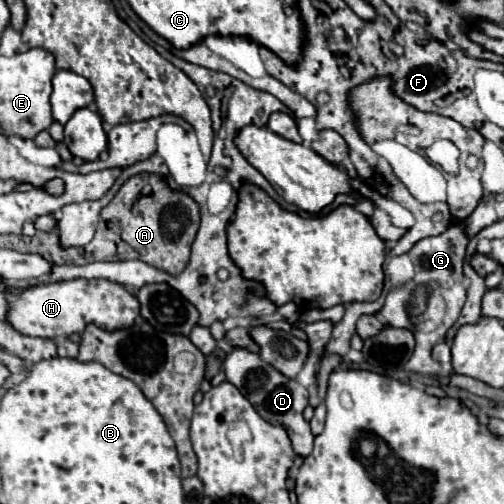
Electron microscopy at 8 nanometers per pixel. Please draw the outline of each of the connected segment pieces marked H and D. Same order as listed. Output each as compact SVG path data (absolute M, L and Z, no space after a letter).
M67 280L53 282L47 286L29 286L19 290L15 296L7 296L9 314L7 320L27 336L61 338L81 334L87 324L95 324L103 330L131 328L139 316L139 302L135 294L125 290L121 284L109 280Z
M233 348L223 362L223 370L227 382L239 388L239 392L255 406L257 414L273 426L283 426L293 442L295 452L299 456L309 456L309 452L313 450L313 434L309 422L303 418L303 410L307 406L307 390L297 380L283 376L281 372L277 372L277 368L273 368L259 354L253 354L247 348Z

